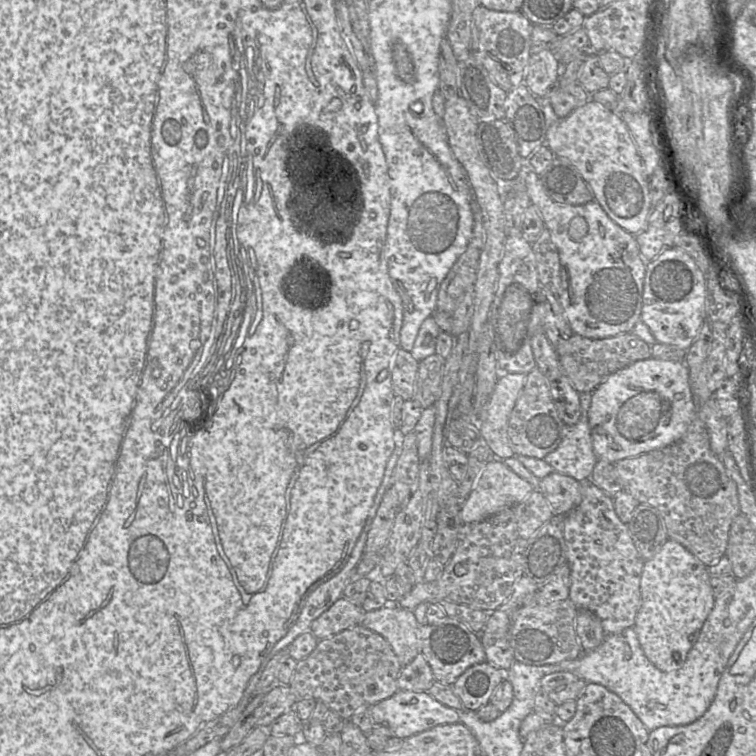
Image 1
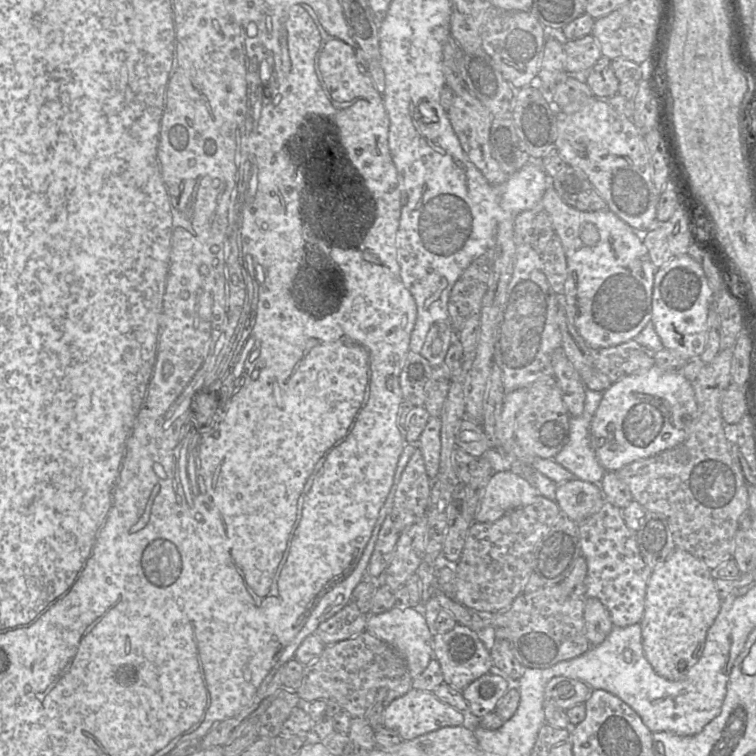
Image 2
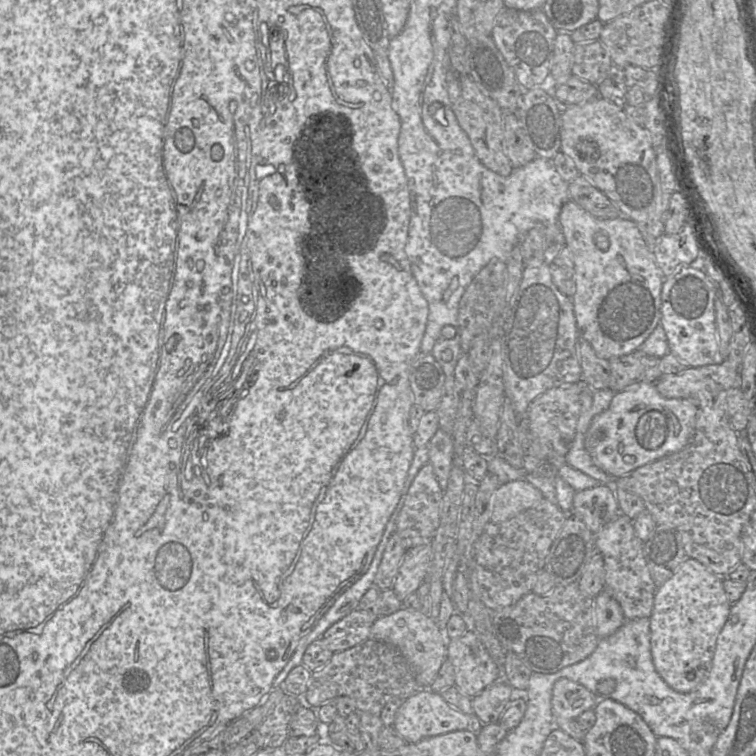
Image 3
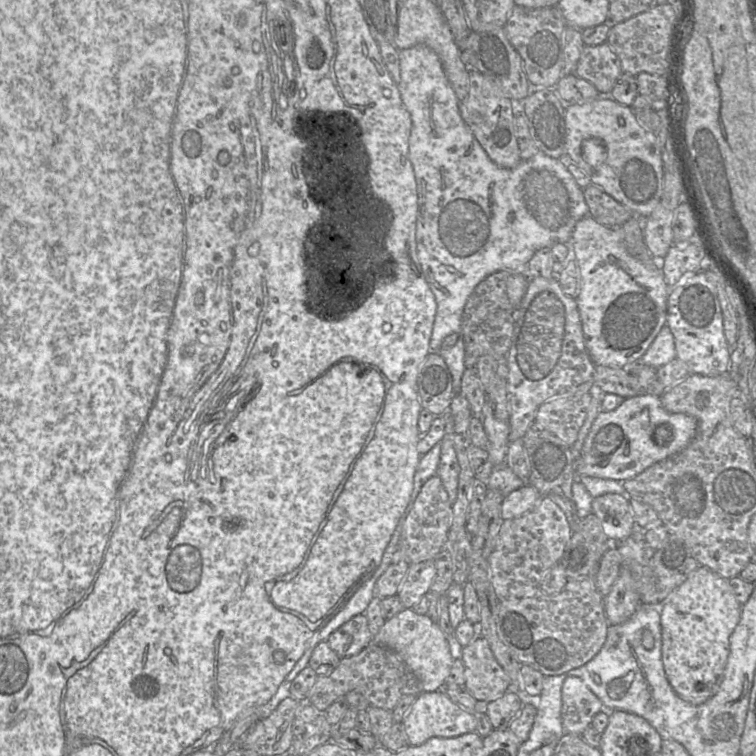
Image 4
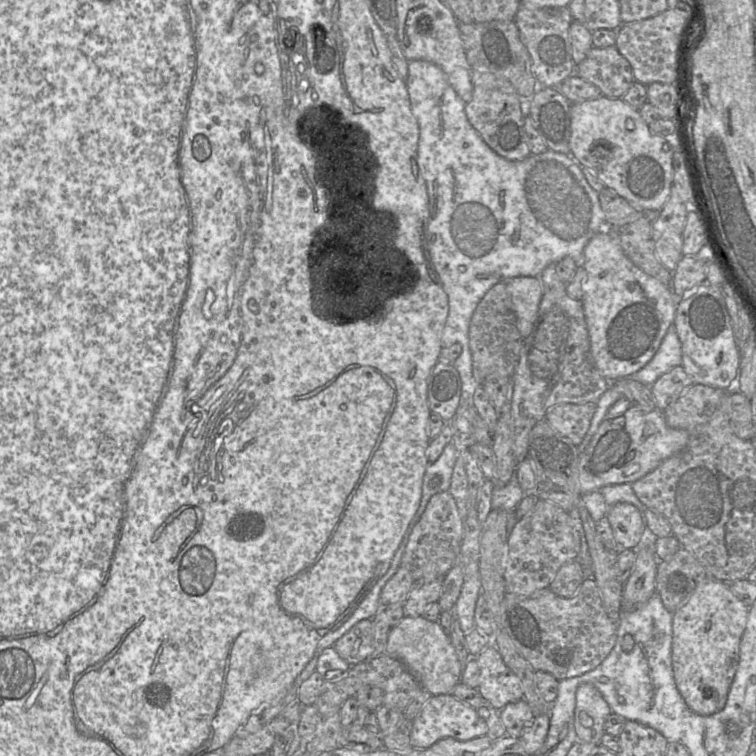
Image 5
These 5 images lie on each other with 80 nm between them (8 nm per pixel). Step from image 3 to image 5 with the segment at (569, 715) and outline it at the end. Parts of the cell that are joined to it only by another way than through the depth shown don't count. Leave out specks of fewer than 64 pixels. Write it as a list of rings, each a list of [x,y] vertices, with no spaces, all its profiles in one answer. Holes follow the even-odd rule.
[[[582,684],[576,690],[575,732],[578,741],[599,745],[604,732],[604,722],[611,709],[601,694],[590,684]]]

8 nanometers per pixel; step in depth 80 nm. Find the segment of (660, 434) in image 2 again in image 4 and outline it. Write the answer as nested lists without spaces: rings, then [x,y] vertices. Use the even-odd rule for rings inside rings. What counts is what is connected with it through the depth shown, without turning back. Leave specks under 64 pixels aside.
[[[648,392],[626,398],[615,410],[600,412],[595,418],[576,459],[575,474],[617,481],[634,478],[651,465],[684,449],[696,430],[697,421],[693,416],[666,411],[659,396]]]

